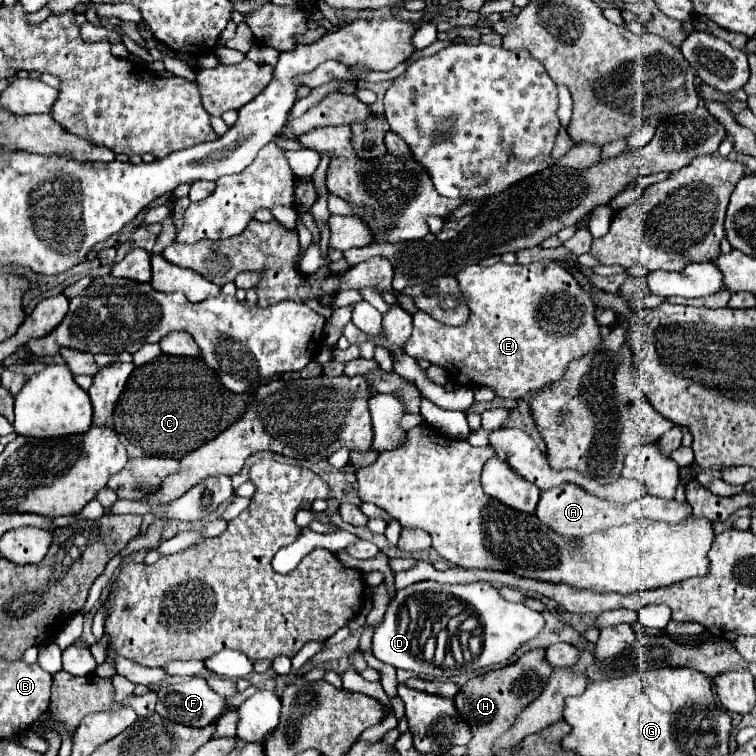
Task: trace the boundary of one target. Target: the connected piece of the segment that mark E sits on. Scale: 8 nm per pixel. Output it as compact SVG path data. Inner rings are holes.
M539 260L533 264L505 264L497 262L489 268L467 266L457 274L459 290L469 308L469 320L461 326L445 326L425 312L413 316L413 334L405 344L405 352L413 358L439 364L451 376L461 376L459 384L489 386L501 398L521 398L551 382L561 380L567 364L577 356L587 354L601 342L599 324L595 322L595 300L577 278L561 264Z

